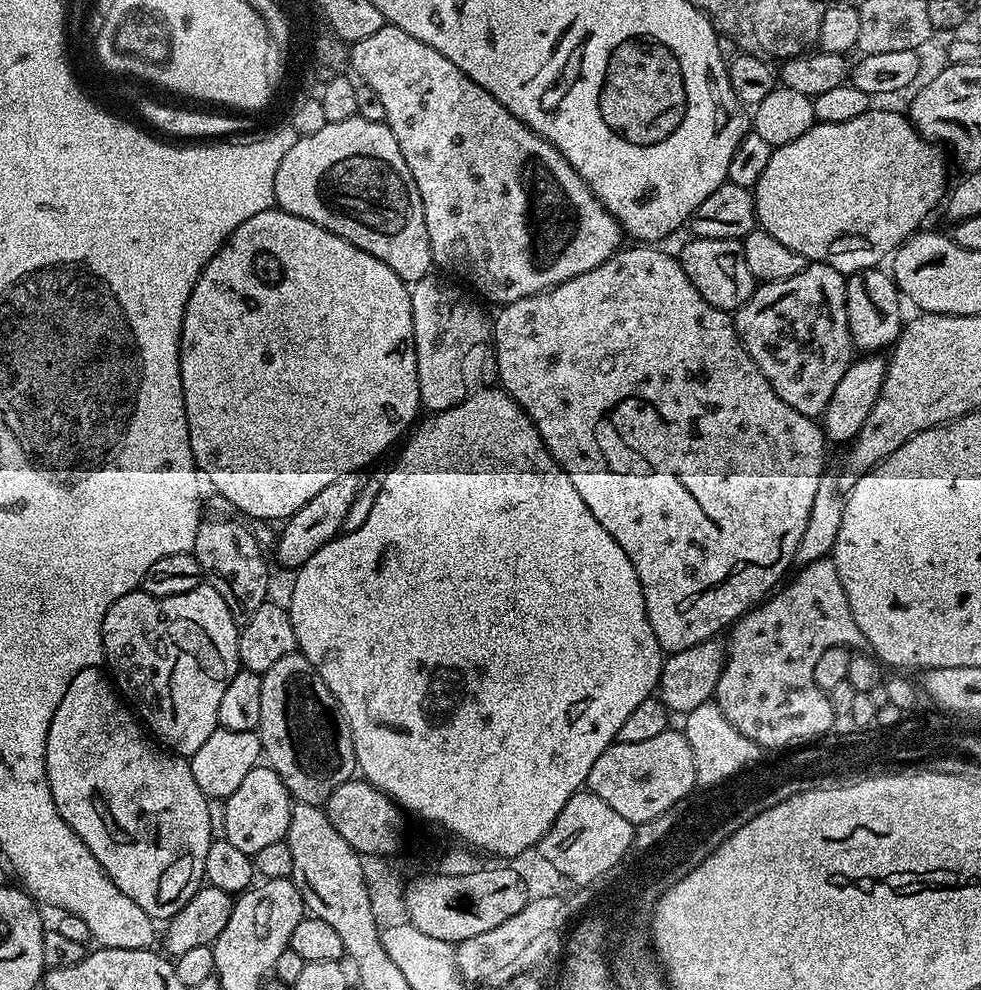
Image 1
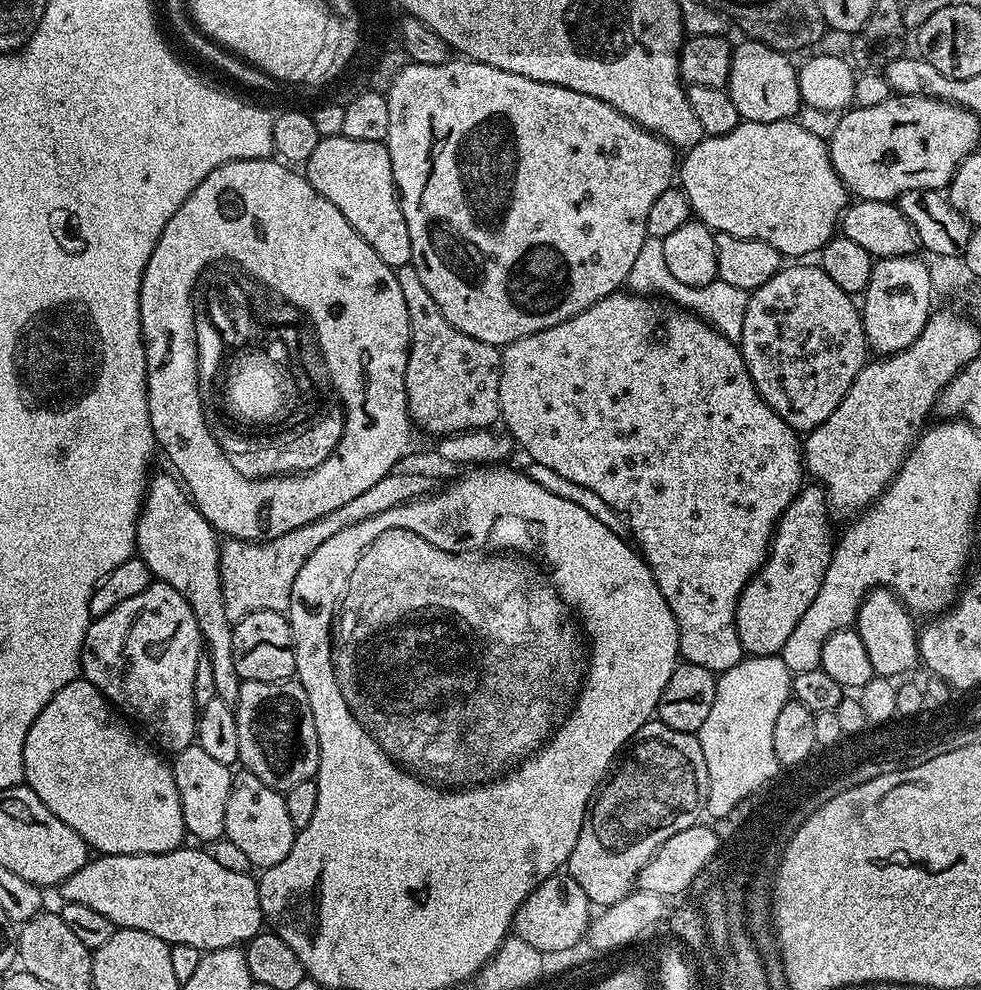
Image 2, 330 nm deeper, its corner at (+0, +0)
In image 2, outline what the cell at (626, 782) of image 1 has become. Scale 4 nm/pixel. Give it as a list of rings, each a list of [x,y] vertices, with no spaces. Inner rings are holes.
[[[655,718],[647,720],[632,735],[618,763],[601,783],[588,815],[584,817],[578,842],[574,842],[574,850],[566,865],[567,875],[572,876],[582,890],[586,890],[586,898],[593,906],[607,906],[626,898],[633,891],[640,871],[648,865],[666,838],[674,838],[678,830],[694,826],[705,815],[707,803],[706,758],[702,758],[699,735],[670,730],[670,726]]]

